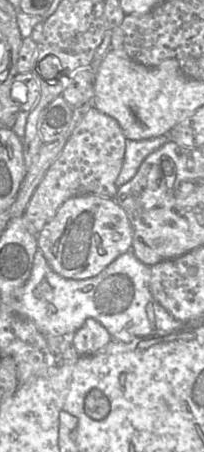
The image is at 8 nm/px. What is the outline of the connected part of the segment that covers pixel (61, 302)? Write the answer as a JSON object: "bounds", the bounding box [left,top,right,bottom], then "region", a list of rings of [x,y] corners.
{"bounds":[22,249,186,341],"region":[[[38,249],[33,259],[31,275],[22,293],[23,313],[45,335],[71,336],[88,318],[97,320],[116,341],[132,341],[135,338],[165,336],[186,329],[186,324],[175,319],[152,296],[149,289],[150,266],[139,261],[132,250],[110,263],[98,275],[88,279],[67,279],[54,272]]]}

